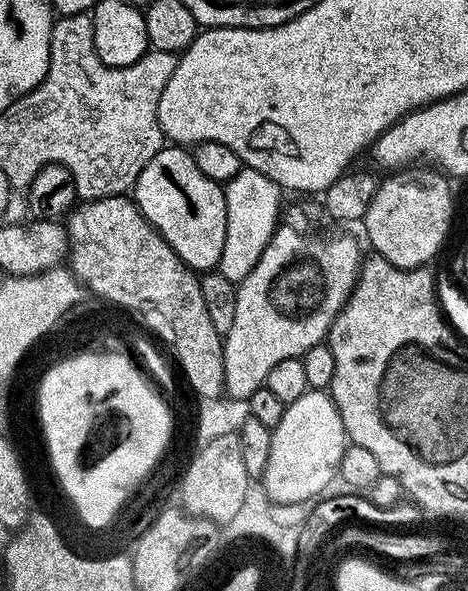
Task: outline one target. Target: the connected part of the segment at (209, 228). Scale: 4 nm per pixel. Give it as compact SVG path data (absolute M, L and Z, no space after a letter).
M167 149L157 151L148 161L142 163L142 172L132 188L132 198L138 204L140 213L168 241L168 245L179 255L190 270L195 273L213 272L219 266L225 239L225 193L223 184L212 181L200 173L188 161L185 150Z

